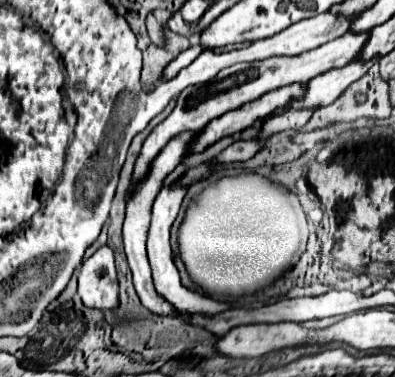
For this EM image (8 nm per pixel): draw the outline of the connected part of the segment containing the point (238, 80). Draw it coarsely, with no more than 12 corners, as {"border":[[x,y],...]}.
{"border":[[370,31],[296,57],[222,69],[184,89],[144,141],[132,185],[176,133],[264,93],[348,65]]}

